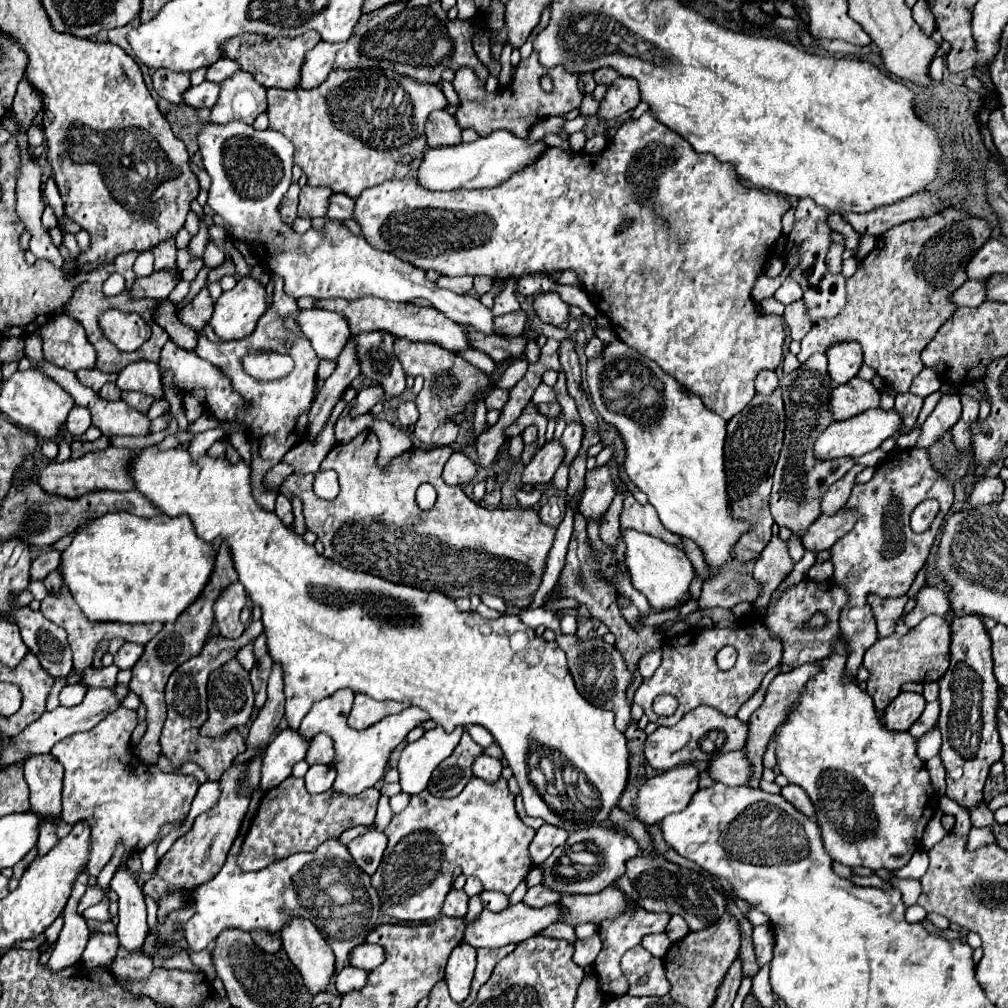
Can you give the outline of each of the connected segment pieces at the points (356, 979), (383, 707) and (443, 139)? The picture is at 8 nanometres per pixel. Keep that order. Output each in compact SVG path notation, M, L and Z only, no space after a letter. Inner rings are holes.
M344 967L340 973L336 973L336 989L340 995L360 989L366 985L366 977L368 973L364 969L356 969L356 967Z
M358 693L354 699L354 707L350 711L350 717L348 717L348 725L354 729L366 729L388 715L400 713L406 707L410 707L410 705L396 703L396 701L376 701L376 699L368 699L368 695Z
M432 111L424 131L426 131L426 141L430 147L458 145L462 141L460 127L448 111Z

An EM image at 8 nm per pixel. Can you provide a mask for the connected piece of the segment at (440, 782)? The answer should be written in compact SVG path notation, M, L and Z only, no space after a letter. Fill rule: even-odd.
M464 731L458 747L454 753L442 761L442 775L436 773L436 777L430 781L432 793L440 797L456 797L466 787L468 779L474 777L472 763L476 761L476 755L482 755L482 747Z

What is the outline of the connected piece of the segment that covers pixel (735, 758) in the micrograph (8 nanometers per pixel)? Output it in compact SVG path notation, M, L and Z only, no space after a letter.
M744 751L724 753L712 759L712 763L708 763L710 777L724 785L746 785L750 771L752 771L752 765Z

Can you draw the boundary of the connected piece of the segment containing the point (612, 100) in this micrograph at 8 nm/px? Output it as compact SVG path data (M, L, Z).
M618 77L606 91L596 113L598 119L614 119L626 111L632 111L640 103L640 91L636 79Z

